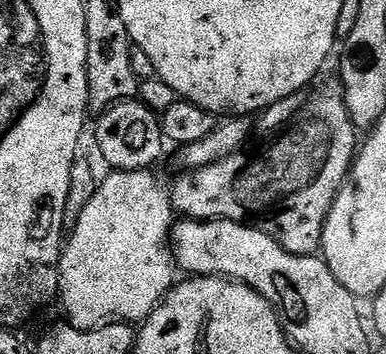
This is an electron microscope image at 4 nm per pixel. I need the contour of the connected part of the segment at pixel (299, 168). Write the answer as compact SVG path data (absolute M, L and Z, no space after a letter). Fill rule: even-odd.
M337 90L318 91L311 99L307 98L303 102L302 108L290 122L271 139L274 139L271 143L237 151L224 157L224 161L216 161L204 169L182 171L174 187L172 183L169 188L170 203L183 219L236 221L246 227L255 227L268 233L268 237L275 239L293 255L315 254L322 246L322 234L328 221L328 213L354 166L360 132L348 113L346 100Z

